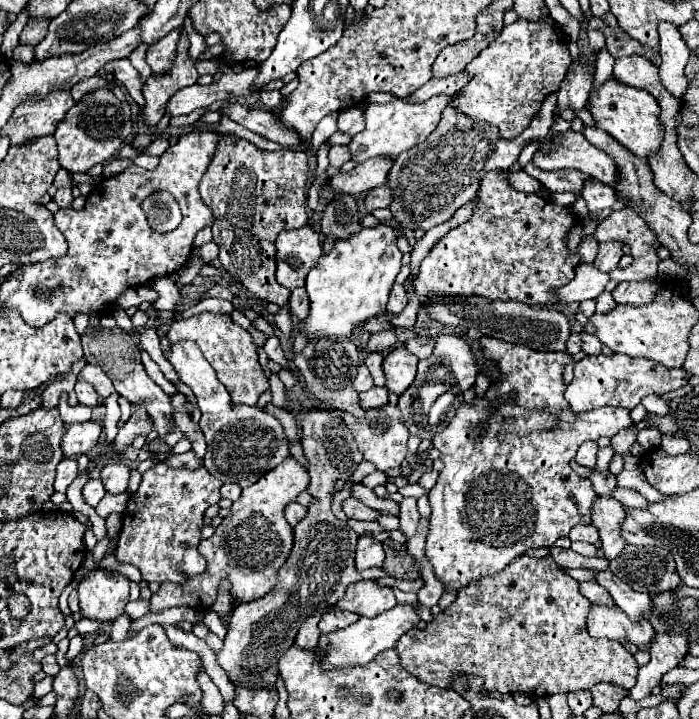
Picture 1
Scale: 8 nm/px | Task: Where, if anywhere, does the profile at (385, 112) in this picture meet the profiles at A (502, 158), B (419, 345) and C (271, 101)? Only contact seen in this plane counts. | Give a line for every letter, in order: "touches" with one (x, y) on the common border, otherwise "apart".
A: touches (427, 136)
B: apart
C: apart

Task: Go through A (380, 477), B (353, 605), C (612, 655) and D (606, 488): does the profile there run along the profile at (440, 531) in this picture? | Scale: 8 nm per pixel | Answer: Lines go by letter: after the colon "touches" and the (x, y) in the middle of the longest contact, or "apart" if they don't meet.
A: apart
B: apart
C: touches (491, 574)
D: touches (593, 487)

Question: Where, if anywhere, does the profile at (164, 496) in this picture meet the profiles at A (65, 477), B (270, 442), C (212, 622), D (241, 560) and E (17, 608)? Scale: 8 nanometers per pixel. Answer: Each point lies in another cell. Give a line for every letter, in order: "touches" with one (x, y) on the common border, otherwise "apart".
A: apart
B: touches (212, 474)
C: apart
D: touches (190, 577)
E: apart

